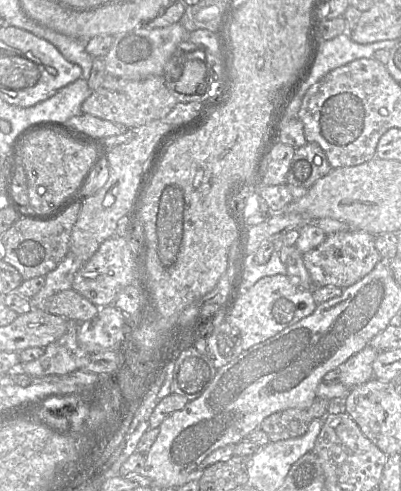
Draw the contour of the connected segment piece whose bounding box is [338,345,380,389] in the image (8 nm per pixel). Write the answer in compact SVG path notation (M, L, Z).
M367 345L338 367L339 381L349 389L370 381L374 377L372 365L379 353Z

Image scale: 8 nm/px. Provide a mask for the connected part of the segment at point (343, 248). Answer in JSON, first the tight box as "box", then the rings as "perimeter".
{"box":[302,230,381,289],"perimeter":[[[358,230],[326,235],[324,242],[302,257],[314,287],[336,286],[342,289],[362,280],[381,260],[375,248],[375,236]]]}

